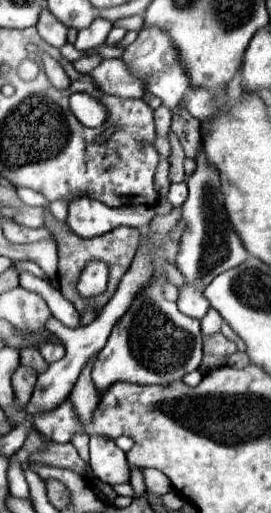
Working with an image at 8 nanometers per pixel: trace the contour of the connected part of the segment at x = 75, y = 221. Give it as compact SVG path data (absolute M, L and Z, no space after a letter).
M83 196L69 204L69 214L67 214L65 222L73 230L73 234L77 234L81 238L93 238L93 236L101 236L117 226L145 228L145 226L149 226L153 216L155 216L153 206L109 208L93 198Z

